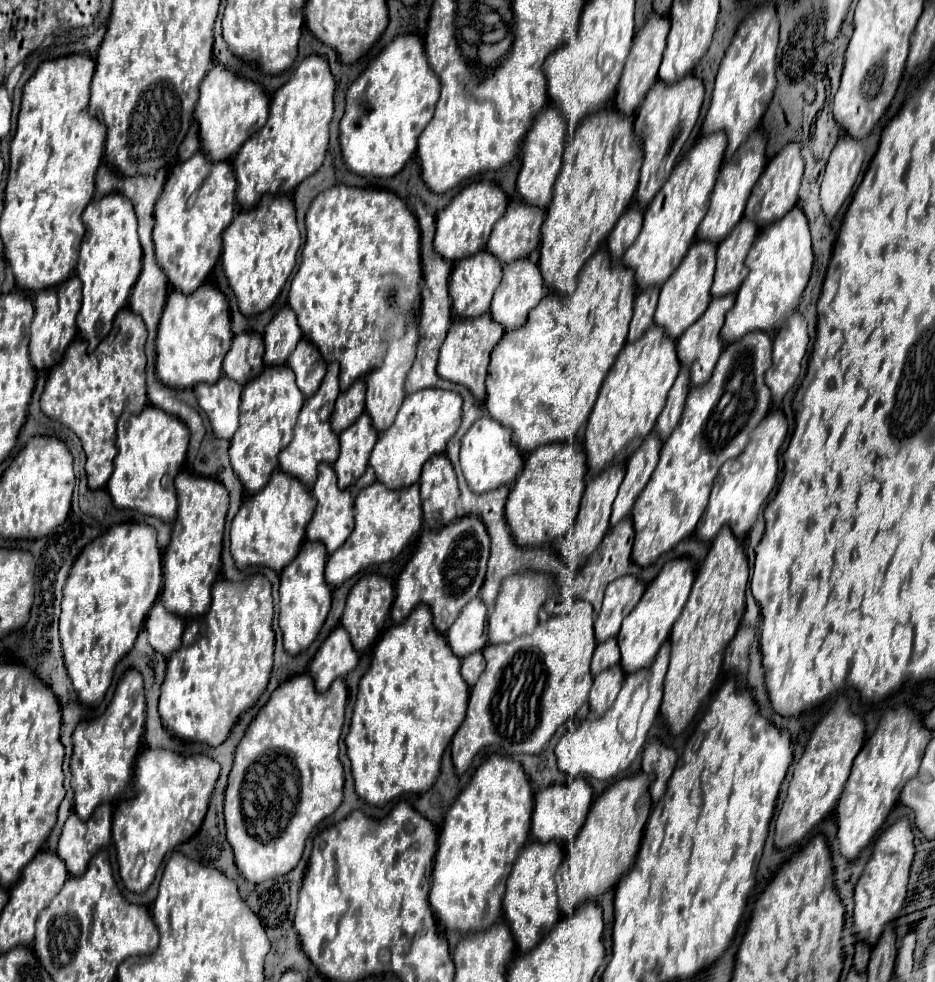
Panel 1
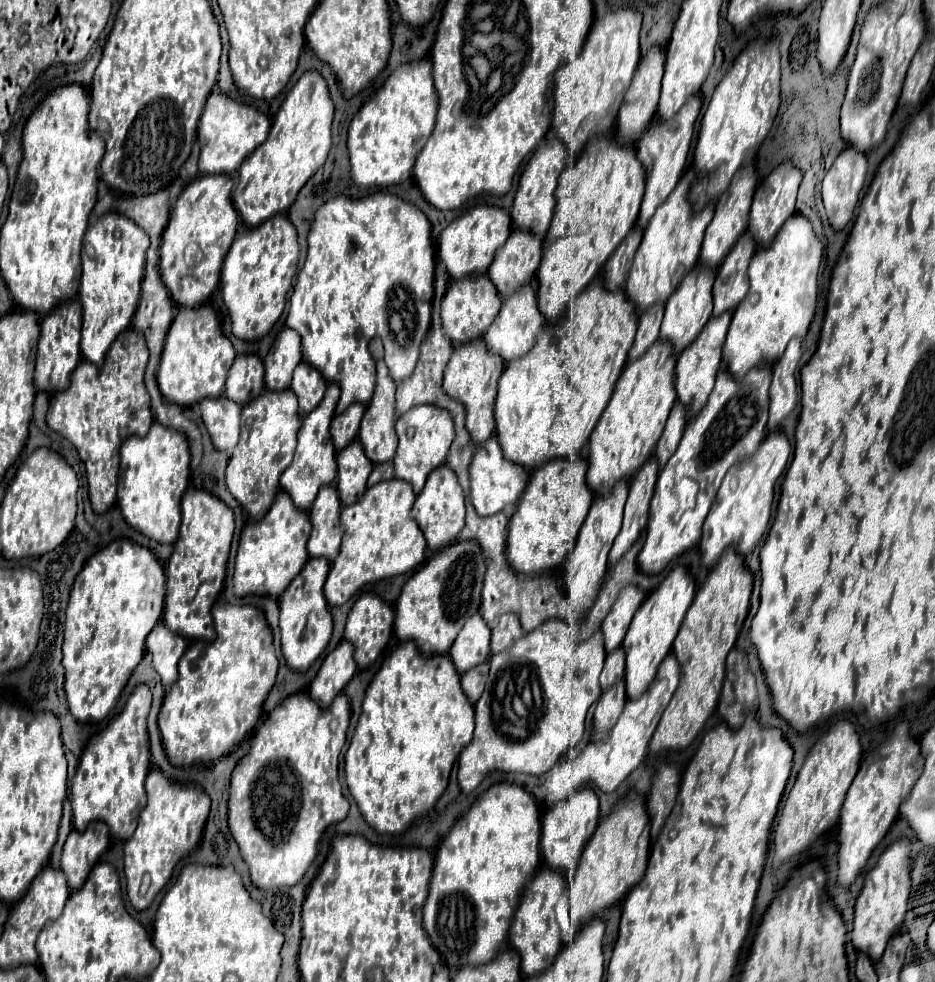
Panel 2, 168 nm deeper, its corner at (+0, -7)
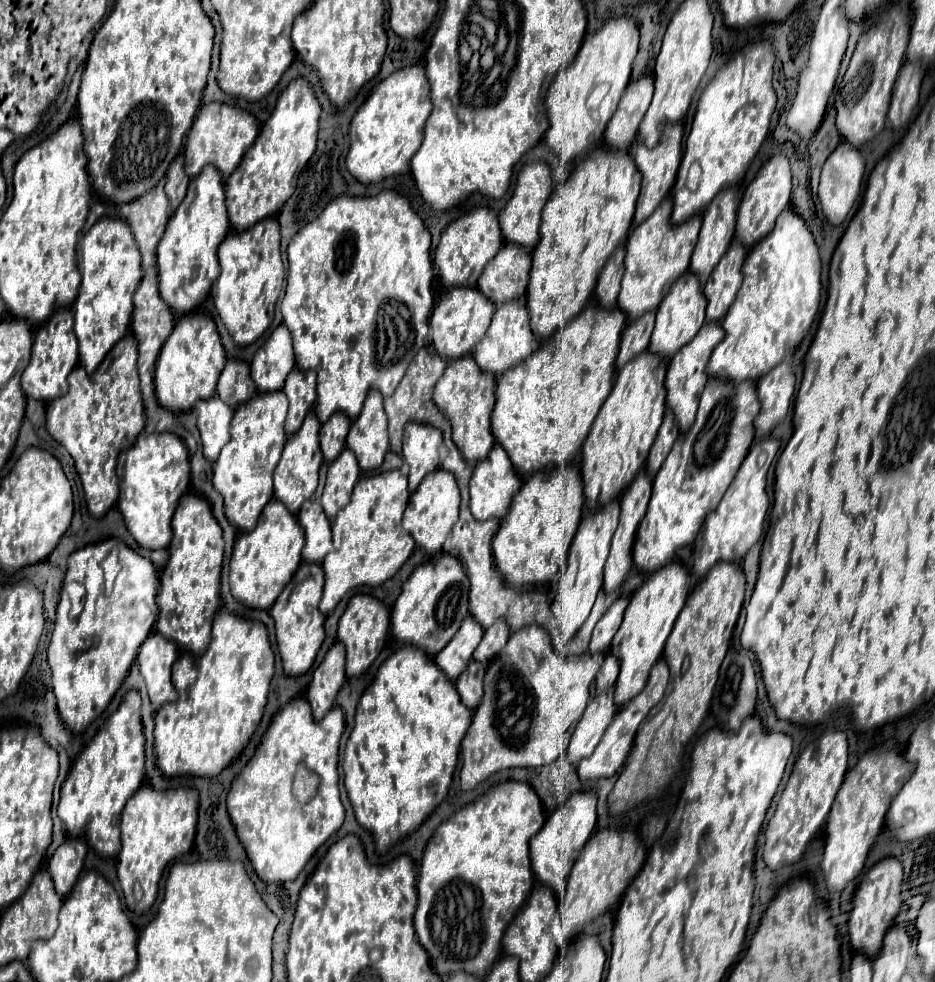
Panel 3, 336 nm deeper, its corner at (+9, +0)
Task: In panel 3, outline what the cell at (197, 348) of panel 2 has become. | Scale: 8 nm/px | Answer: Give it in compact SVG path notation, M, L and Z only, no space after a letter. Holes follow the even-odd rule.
M205 314L183 316L167 342L161 348L155 370L155 392L159 404L171 412L187 412L197 400L207 400L215 394L219 374L225 366L225 350L221 346L215 322Z

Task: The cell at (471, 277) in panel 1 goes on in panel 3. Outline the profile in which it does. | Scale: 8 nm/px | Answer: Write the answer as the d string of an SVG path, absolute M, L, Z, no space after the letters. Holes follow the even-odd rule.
M449 288L441 296L439 304L431 314L429 328L433 338L433 350L445 360L457 360L471 354L475 346L483 340L491 324L493 312L495 312L495 304L491 304L489 300L483 300L483 296L475 292L475 288Z

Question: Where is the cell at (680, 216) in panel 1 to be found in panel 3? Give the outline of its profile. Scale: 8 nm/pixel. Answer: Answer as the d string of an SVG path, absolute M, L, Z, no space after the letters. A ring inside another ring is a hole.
M671 198L663 200L663 204L659 204L659 208L627 238L625 276L619 292L619 308L627 314L629 324L639 320L639 316L643 316L645 312L657 310L661 300L667 296L671 284L689 268L691 254L701 228L701 216L693 216L691 220L687 220L687 224L679 224L679 228L669 222L669 216Z

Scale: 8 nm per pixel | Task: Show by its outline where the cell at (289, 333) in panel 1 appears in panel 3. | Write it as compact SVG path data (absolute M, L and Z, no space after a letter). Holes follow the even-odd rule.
M281 324L269 340L257 350L251 362L251 378L259 392L277 392L283 388L287 374L295 368L293 344L289 330Z

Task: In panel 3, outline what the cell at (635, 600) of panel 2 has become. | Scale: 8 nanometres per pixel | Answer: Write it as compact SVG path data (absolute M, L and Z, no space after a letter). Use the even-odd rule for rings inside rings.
M621 596L619 600L613 602L613 606L605 612L605 616L599 620L599 624L595 626L593 630L593 636L591 636L591 644L589 644L589 650L595 654L595 652L607 652L609 646L611 646L611 640L615 636L615 632L619 630L621 626L621 618L623 618L623 612L627 608L629 600L627 596Z

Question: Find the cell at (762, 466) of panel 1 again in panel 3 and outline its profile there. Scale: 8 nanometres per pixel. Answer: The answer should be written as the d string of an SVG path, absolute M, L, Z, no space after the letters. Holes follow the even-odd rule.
M767 438L761 442L755 442L743 460L735 480L727 488L725 496L721 498L717 510L707 514L705 526L703 526L703 548L701 548L701 558L695 562L695 572L699 576L705 576L711 566L719 560L741 560L761 538L763 526L765 526L765 516L769 510L769 496L765 492L765 476L767 470L773 462L773 458L779 452L779 440Z

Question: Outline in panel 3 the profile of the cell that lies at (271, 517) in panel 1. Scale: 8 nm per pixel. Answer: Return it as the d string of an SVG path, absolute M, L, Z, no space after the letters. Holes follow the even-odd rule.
M271 500L263 510L257 528L251 532L243 532L233 546L233 558L229 566L229 584L233 598L247 608L269 610L299 568L301 548L303 530L299 528L297 518L283 504Z

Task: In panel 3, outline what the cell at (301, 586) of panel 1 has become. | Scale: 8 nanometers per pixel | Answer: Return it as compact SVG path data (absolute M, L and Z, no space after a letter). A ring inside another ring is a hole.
M303 562L291 582L285 586L283 594L275 600L269 614L275 620L275 636L277 648L283 660L283 668L287 676L303 676L315 662L315 656L325 640L323 622L325 616L319 612L317 604L323 596L323 568L319 564Z

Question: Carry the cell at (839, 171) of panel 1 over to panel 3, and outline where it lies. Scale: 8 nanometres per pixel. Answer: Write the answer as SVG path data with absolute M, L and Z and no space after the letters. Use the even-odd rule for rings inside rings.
M841 142L833 154L827 158L823 172L821 172L821 184L819 184L819 200L823 206L823 214L829 220L829 224L839 226L847 214L851 212L855 200L861 194L861 180L865 174L865 160L857 148L853 148L849 142Z

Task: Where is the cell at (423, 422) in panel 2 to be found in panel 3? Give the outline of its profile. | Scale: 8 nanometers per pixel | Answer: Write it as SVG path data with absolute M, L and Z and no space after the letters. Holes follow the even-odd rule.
M409 424L403 438L403 456L409 462L409 492L415 492L421 480L439 468L441 432L427 424Z

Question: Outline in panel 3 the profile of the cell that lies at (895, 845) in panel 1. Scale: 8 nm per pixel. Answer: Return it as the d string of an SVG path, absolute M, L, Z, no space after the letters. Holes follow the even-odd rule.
M885 858L877 862L861 880L855 896L853 896L853 910L849 916L849 940L851 946L863 952L869 958L875 958L883 946L885 932L893 926L895 916L903 904L901 900L901 880L903 880L903 866L897 858Z

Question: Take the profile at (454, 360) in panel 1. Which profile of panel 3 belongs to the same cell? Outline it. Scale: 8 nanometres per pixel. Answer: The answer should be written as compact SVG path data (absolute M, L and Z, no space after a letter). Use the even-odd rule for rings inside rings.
M463 356L463 360L457 360L455 364L447 364L433 394L435 406L443 412L443 416L453 426L455 446L459 448L463 458L471 464L481 462L495 446L495 438L491 434L491 424L489 424L495 406L495 378L481 374L477 368L479 366L471 356Z

